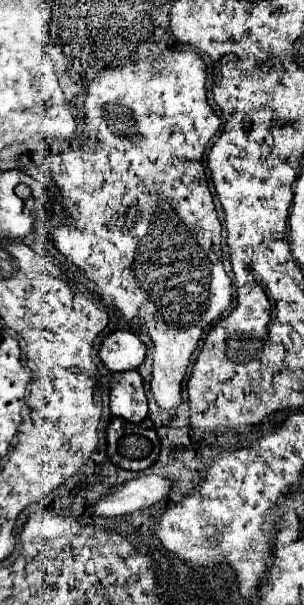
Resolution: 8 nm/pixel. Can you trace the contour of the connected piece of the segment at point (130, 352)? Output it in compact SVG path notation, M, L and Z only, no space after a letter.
M115 330L103 340L99 358L111 372L137 370L145 358L145 344L131 332Z

